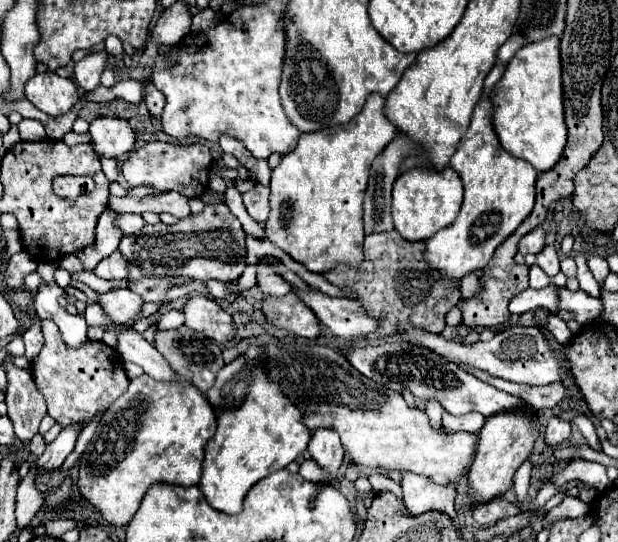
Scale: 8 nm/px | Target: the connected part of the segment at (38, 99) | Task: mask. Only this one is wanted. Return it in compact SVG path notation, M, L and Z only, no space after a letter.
M37 73L25 85L25 95L39 111L55 117L67 113L79 99L73 81L55 73Z

